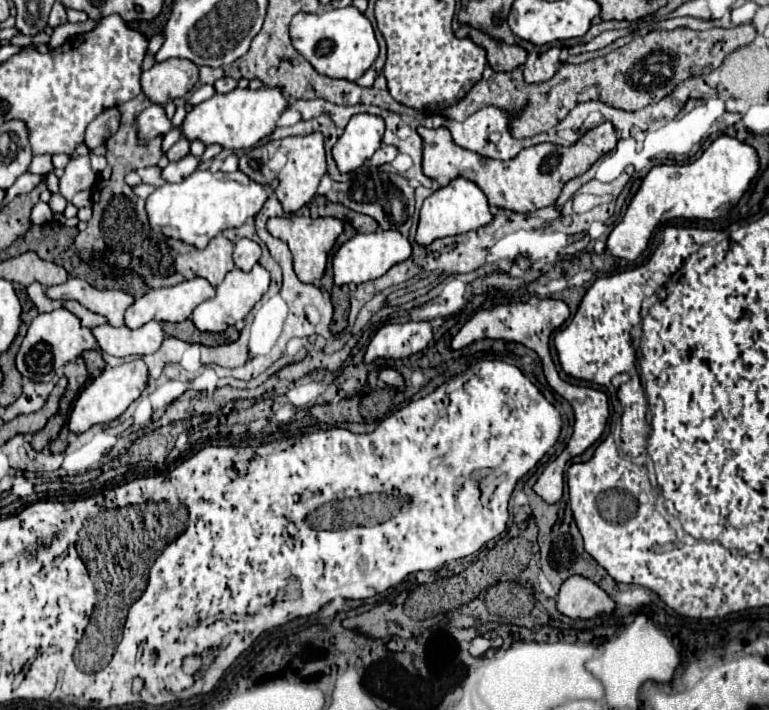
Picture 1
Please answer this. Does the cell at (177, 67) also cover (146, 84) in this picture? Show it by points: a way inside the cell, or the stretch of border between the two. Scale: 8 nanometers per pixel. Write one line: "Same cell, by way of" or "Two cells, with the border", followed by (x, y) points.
Same cell, by way of (153, 88)

